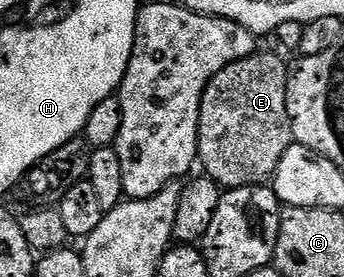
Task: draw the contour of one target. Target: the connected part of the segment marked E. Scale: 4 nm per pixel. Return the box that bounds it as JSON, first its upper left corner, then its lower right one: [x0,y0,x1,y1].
[198,50,295,189]

